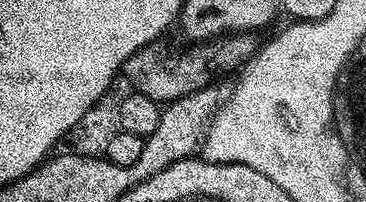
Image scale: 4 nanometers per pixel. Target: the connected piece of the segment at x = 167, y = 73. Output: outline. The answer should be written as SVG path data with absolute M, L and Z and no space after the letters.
M230 33L224 37L214 38L204 46L197 45L194 51L186 53L182 59L161 59L156 46L150 45L135 52L123 68L123 75L131 80L140 94L151 97L158 105L168 105L173 100L189 95L210 82L209 71L236 72L248 63L259 46L258 36L253 33Z

